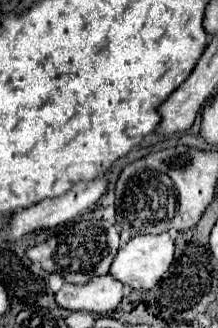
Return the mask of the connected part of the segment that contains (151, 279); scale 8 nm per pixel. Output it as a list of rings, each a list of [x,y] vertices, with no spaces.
[[[170,232],[136,234],[116,252],[114,262],[110,266],[110,274],[120,282],[130,284],[134,290],[150,290],[170,268],[172,258],[174,258],[174,240],[172,240]]]

